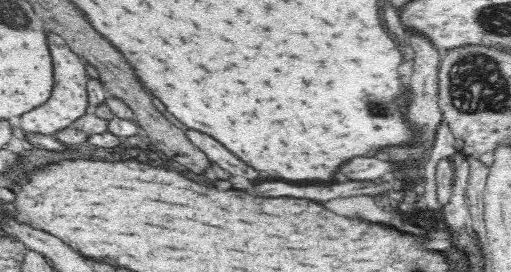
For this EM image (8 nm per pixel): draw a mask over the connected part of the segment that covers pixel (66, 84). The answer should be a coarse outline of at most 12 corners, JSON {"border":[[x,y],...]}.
{"border":[[60,35],[45,105],[21,115],[24,133],[49,136],[88,111],[85,64]]}

